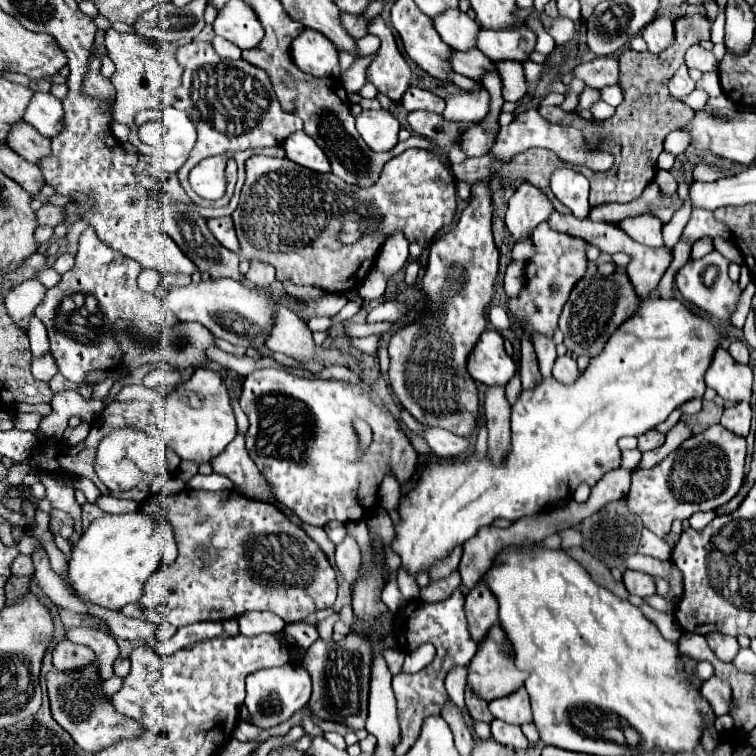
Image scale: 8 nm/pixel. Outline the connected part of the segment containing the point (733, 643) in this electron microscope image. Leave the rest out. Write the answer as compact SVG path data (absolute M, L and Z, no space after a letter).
M708 634L706 642L710 646L710 650L722 660L722 662L732 662L734 656L740 650L740 644L736 638L732 636L722 636L722 634Z

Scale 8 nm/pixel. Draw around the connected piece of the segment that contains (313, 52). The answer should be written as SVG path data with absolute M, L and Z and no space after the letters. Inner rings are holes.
M304 30L292 42L292 58L302 72L312 76L340 76L340 62L336 46L316 30Z

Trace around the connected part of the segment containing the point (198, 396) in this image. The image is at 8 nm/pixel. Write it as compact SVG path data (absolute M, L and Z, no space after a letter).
M210 368L196 370L188 382L180 384L172 394L166 394L164 414L158 420L158 428L166 444L182 460L202 464L218 456L236 436L236 418L224 378Z

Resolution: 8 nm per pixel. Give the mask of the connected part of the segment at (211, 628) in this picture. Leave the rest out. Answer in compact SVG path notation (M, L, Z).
M196 622L196 624L188 624L188 626L182 626L178 628L176 636L168 642L158 642L154 646L154 650L160 654L160 656L170 656L172 652L180 650L180 648L186 648L186 646L194 646L202 640L208 640L208 638L216 638L216 636L224 636L224 628L222 628L222 622Z

